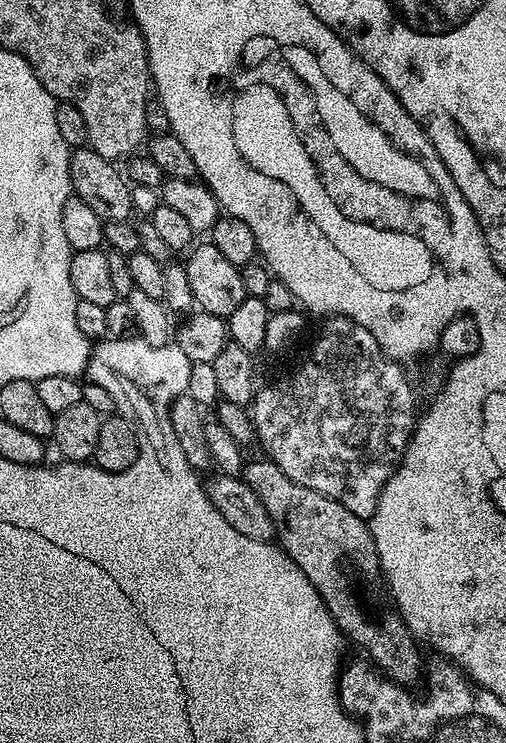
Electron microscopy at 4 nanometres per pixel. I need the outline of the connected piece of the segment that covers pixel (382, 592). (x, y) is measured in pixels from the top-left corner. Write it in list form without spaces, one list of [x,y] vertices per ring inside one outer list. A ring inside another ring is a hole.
[[[259,459],[256,462],[249,461],[244,466],[242,478],[258,495],[259,501],[266,506],[266,514],[270,514],[270,518],[277,525],[276,536],[279,547],[298,565],[302,574],[310,578],[310,582],[324,599],[324,605],[328,607],[328,612],[345,637],[351,643],[353,640],[358,647],[365,648],[369,656],[367,659],[388,679],[396,684],[411,685],[411,680],[422,672],[420,652],[416,649],[418,641],[408,631],[408,627],[404,625],[404,620],[396,610],[395,603],[390,599],[390,593],[384,583],[384,573],[380,570],[380,555],[369,521],[358,514],[350,514],[350,510],[346,510],[342,502],[334,502],[332,498],[319,494],[310,487],[298,486],[271,460]]]

